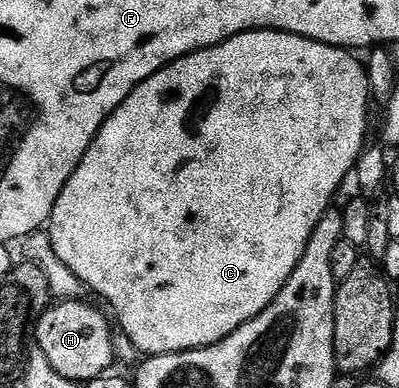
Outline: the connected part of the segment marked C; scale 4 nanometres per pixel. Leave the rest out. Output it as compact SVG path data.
M245 31L243 34L231 37L219 45L208 47L202 51L193 51L189 55L179 57L175 62L167 64L163 69L159 69L159 73L147 77L147 81L140 83L129 94L127 101L123 101L123 105L119 105L119 109L115 109L105 118L105 123L99 129L95 141L91 141L87 153L83 153L75 173L71 173L67 185L63 185L63 193L59 193L59 201L55 201L53 217L47 224L47 230L53 241L55 253L63 261L63 265L67 265L67 269L71 269L71 273L75 273L75 277L79 277L79 281L88 290L90 287L95 294L102 295L109 302L110 308L108 307L108 310L112 312L115 319L115 314L117 314L117 319L121 322L121 327L125 330L126 337L139 350L146 351L144 353L146 356L171 355L174 351L195 351L198 347L210 347L213 343L223 341L228 335L235 333L243 324L251 321L259 313L263 313L267 309L267 305L271 305L271 301L275 301L275 297L279 297L283 285L287 285L291 273L295 273L295 265L299 265L299 261L307 249L307 241L311 241L311 233L315 233L315 225L319 225L319 221L334 206L333 198L336 197L337 190L344 185L345 178L348 175L350 178L354 174L357 159L367 146L365 134L369 131L369 103L371 104L369 78L365 72L364 62L360 58L357 60L353 55L356 54L344 47L332 47L326 43L311 41L307 37L299 37L291 33L283 33L282 31Z

